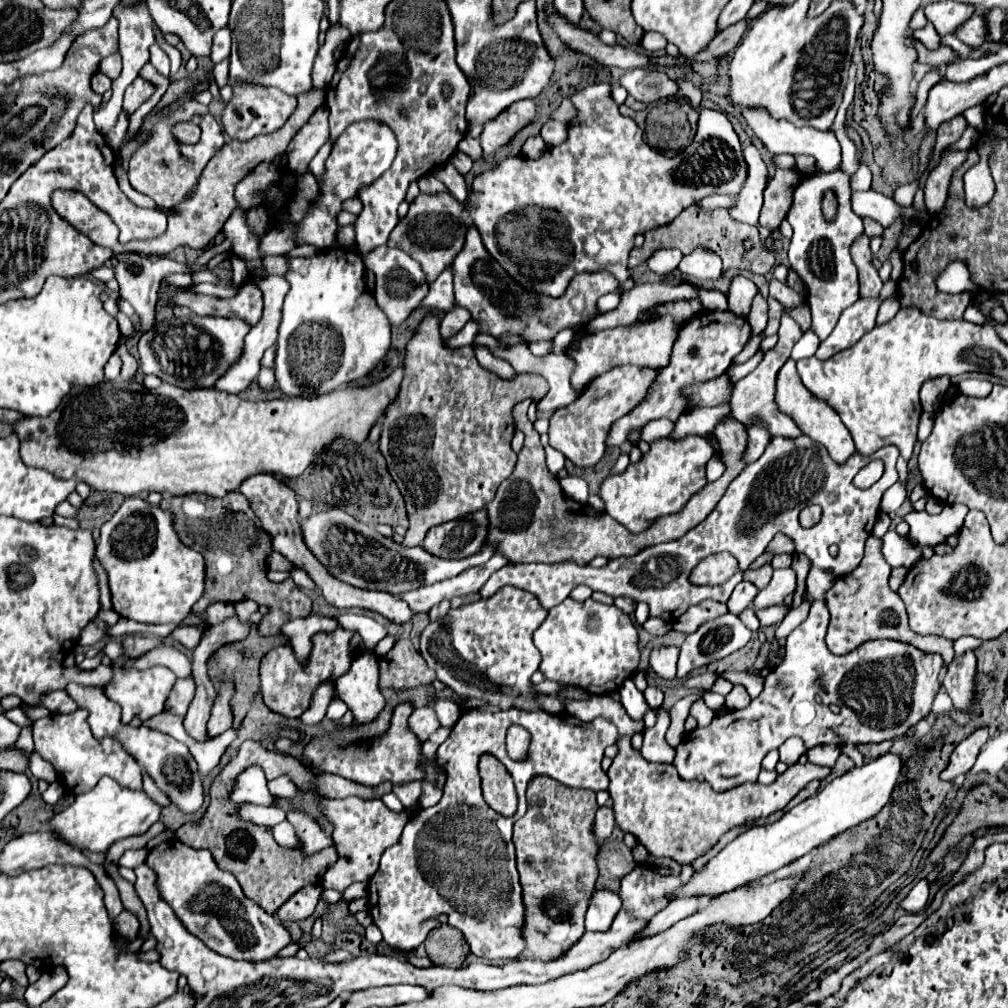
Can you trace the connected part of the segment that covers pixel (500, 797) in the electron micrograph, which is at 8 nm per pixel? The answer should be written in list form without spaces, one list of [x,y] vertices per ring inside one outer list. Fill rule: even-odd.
[[[483,754],[479,759],[479,774],[485,802],[503,816],[513,816],[517,810],[517,794],[513,778],[507,768],[491,754]]]

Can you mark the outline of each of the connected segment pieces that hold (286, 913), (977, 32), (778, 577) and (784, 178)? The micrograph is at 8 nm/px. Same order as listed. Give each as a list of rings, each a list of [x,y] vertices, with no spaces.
[[[305,886],[301,888],[295,896],[291,896],[291,900],[287,900],[287,904],[283,904],[275,916],[281,922],[291,922],[291,920],[305,920],[315,912],[315,906],[319,902],[319,894],[321,894],[321,886]]]
[[[977,14],[971,16],[971,18],[967,20],[967,24],[963,24],[963,28],[959,28],[959,32],[957,32],[959,40],[965,42],[965,44],[971,46],[971,48],[979,48],[979,46],[985,42],[987,34],[989,34],[987,22],[985,22],[981,16],[977,16]]]
[[[793,568],[775,570],[769,586],[757,594],[755,608],[767,608],[773,604],[781,604],[793,592],[795,592],[795,570]]]
[[[777,170],[771,182],[765,188],[765,204],[761,210],[759,222],[773,230],[781,224],[781,220],[787,216],[787,208],[791,206],[791,196],[795,190],[795,184],[799,184],[801,174],[797,170]]]

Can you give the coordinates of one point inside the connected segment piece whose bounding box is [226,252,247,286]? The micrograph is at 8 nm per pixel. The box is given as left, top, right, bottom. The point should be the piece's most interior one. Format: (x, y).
(239, 275)

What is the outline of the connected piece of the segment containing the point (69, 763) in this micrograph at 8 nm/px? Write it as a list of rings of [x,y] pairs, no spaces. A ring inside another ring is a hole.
[[[79,708],[71,714],[51,714],[33,724],[33,738],[35,750],[53,764],[57,774],[63,778],[63,784],[73,790],[73,794],[89,792],[97,786],[103,776],[111,776],[125,788],[143,790],[143,772],[135,758],[125,754],[123,746],[115,738],[95,740],[89,724],[87,724],[87,710]]]

